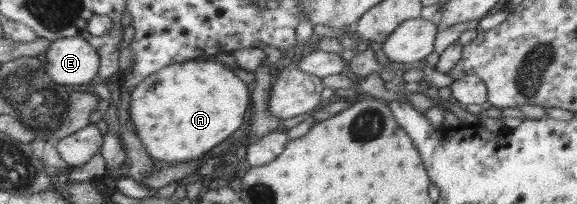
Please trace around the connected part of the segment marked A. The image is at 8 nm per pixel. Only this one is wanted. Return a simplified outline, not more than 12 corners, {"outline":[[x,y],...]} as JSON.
{"outline":[[224,63],[147,76],[127,110],[148,154],[196,160],[236,132],[251,91]]}

